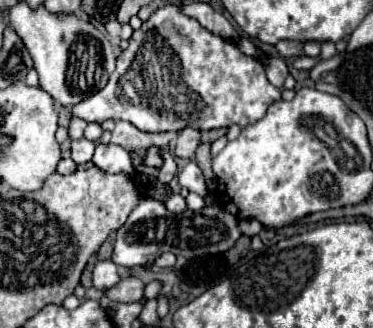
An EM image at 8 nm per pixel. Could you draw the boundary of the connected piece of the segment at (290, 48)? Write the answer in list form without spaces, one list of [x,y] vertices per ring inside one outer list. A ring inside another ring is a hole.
[[[281,41],[281,43],[277,43],[275,47],[277,47],[279,55],[283,55],[283,57],[297,57],[297,55],[301,53],[301,47],[303,47],[303,43],[293,43],[293,41]]]

